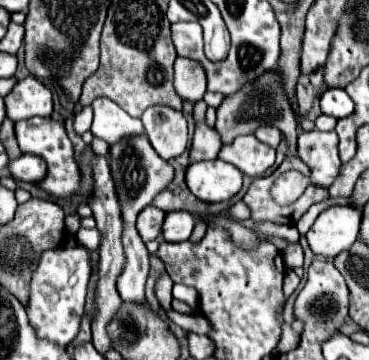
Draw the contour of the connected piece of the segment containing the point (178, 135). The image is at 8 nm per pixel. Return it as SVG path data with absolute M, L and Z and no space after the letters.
M150 107L142 115L146 135L156 153L170 161L184 153L188 145L188 123L180 111L170 107Z

